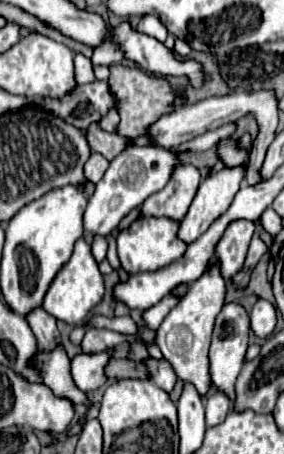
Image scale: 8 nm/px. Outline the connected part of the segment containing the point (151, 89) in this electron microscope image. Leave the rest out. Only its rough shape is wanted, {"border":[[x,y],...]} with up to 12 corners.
{"border":[[110,65],[120,137],[140,137],[174,109],[166,79]]}

